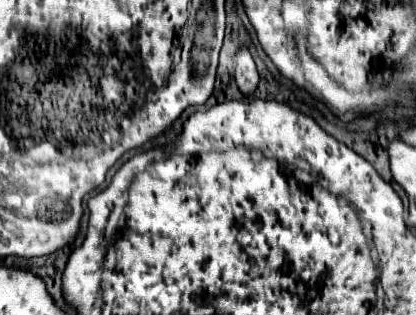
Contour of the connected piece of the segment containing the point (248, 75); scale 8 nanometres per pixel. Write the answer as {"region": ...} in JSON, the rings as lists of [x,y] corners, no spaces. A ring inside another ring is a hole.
{"region":[[[240,49],[238,55],[236,55],[236,85],[238,89],[242,91],[242,95],[250,97],[256,87],[258,87],[258,71],[256,71],[256,65],[254,65],[254,59],[252,55],[248,53],[248,49]]]}

